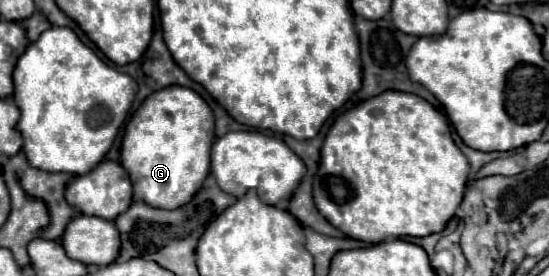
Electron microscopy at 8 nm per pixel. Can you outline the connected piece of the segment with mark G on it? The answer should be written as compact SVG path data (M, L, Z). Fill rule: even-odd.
M167 86L153 92L129 120L121 142L121 164L129 172L135 200L165 210L175 210L191 202L209 174L213 140L213 112L195 90Z

